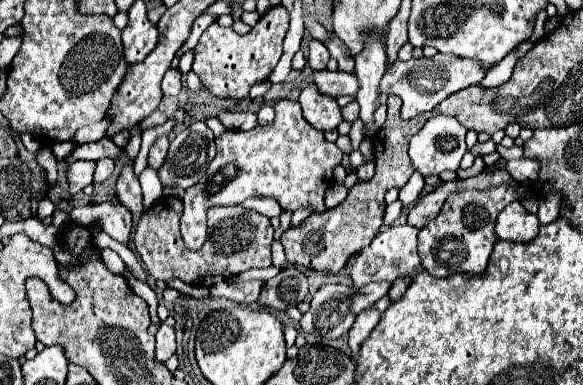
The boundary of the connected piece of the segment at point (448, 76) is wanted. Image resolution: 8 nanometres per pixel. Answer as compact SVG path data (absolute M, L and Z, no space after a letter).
M436 54L434 58L412 58L408 62L392 62L386 70L386 74L380 80L380 92L384 94L396 94L402 98L402 120L412 120L414 116L432 110L438 106L444 98L450 94L468 88L472 84L478 84L486 76L486 70L480 68L480 64L472 64L472 60L460 60L458 56L444 56Z

